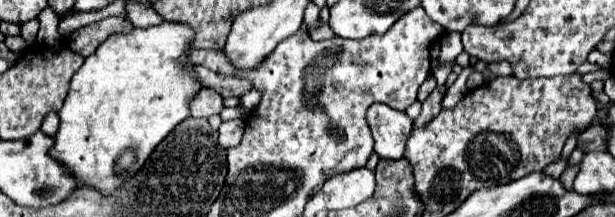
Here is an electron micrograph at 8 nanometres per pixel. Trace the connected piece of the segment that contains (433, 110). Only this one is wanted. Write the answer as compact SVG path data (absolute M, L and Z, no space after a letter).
M445 85L443 87L437 87L425 101L423 101L423 111L421 111L421 115L413 121L413 127L423 127L423 125L427 125L433 117L437 117L439 115L439 111L441 111L441 99L443 99L443 95L445 95Z

